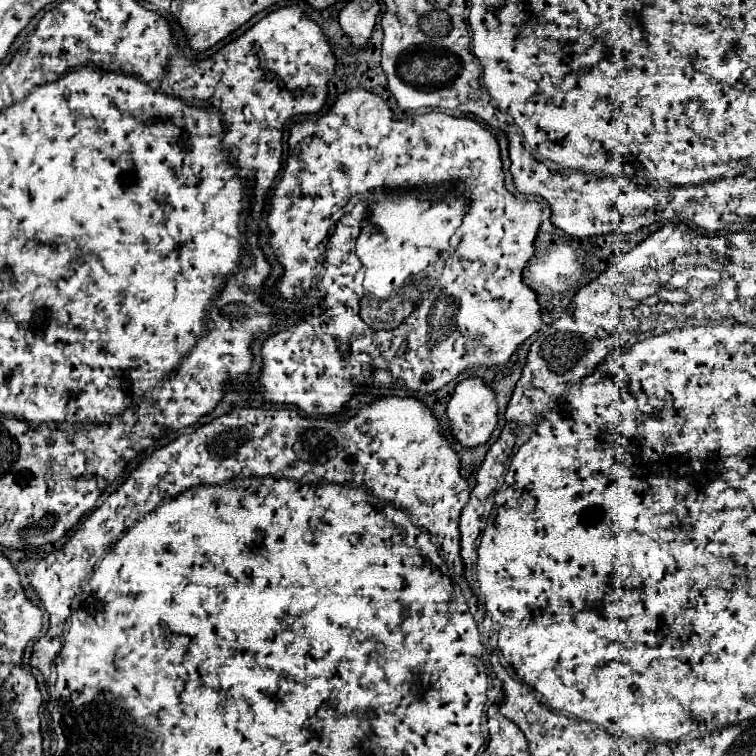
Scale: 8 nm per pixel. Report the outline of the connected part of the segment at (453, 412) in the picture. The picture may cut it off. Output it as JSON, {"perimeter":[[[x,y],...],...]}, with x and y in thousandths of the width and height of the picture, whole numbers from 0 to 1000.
{"perimeter":[[[619,497],[616,503],[606,505],[598,529],[593,532],[593,553],[598,561],[598,574],[601,579],[624,593],[624,590],[635,590],[640,585],[646,585],[648,574],[653,571],[656,561],[659,561],[659,534],[656,534],[656,519],[648,513],[648,508],[635,500],[635,497]]]}

